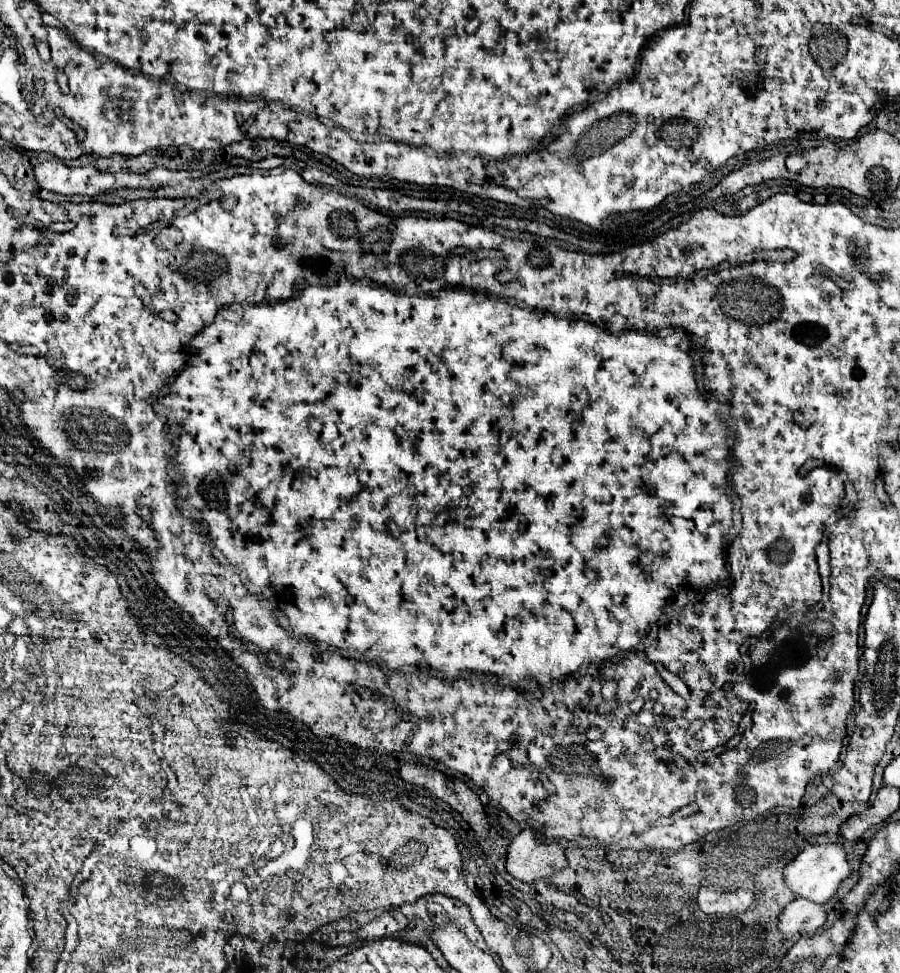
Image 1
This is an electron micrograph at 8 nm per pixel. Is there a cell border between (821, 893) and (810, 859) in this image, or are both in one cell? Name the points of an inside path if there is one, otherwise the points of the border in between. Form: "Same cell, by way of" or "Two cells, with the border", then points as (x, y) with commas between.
Same cell, by way of (814, 876)

